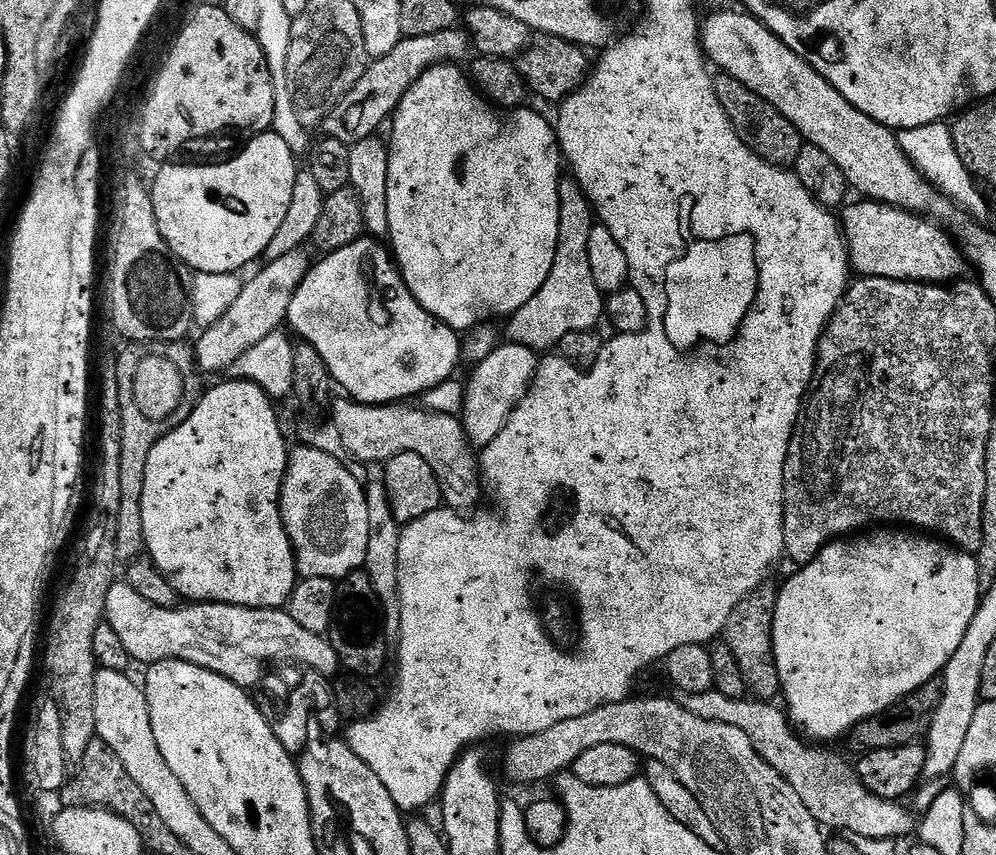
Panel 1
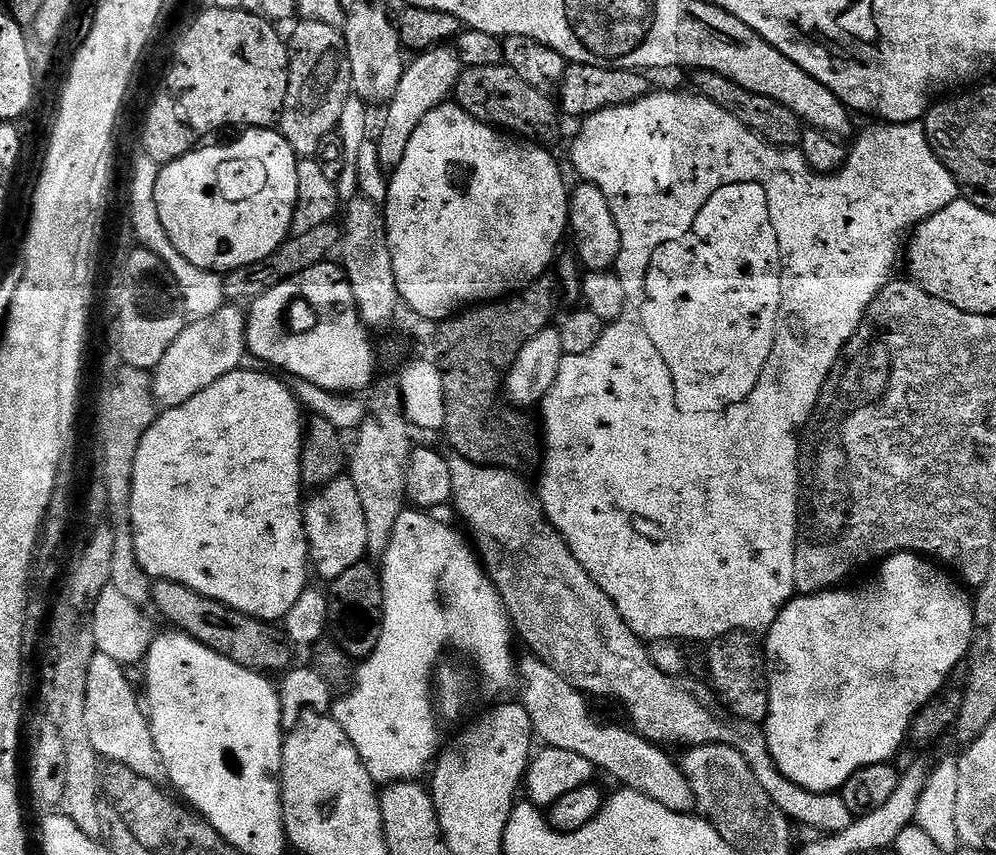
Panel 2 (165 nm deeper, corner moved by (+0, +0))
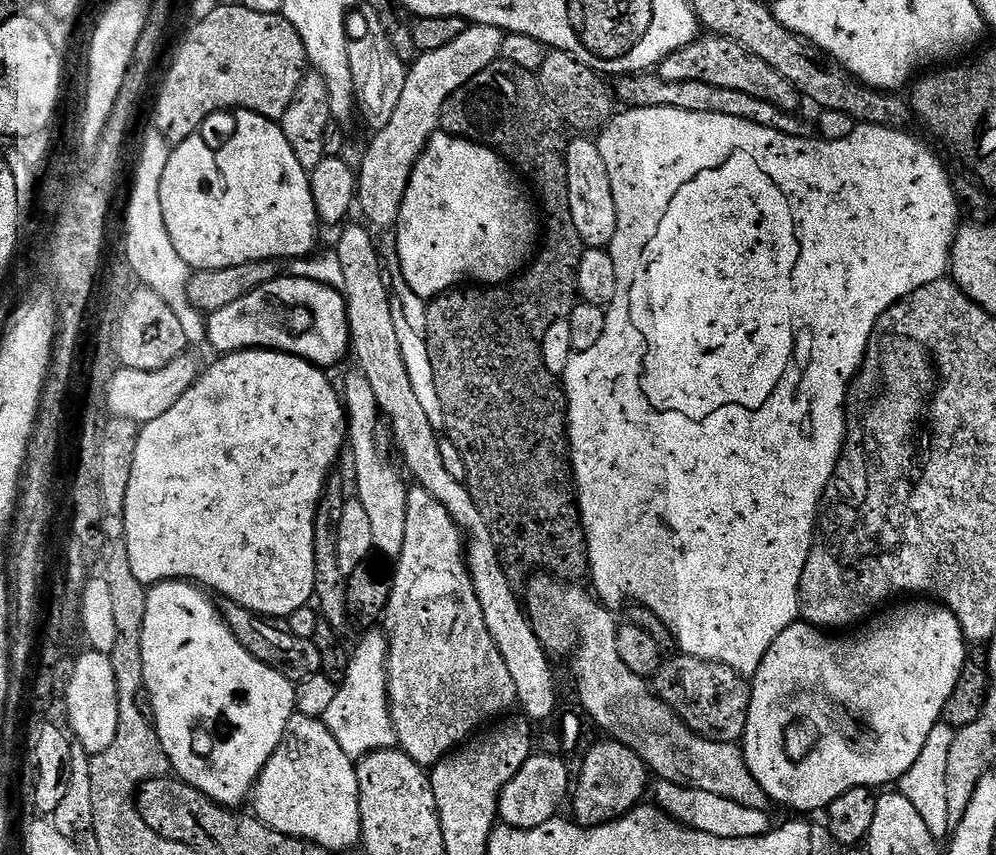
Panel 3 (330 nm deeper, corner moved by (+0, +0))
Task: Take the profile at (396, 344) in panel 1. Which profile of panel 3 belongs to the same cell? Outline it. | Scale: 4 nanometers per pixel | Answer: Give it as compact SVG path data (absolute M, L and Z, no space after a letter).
M287 274L277 275L276 279L258 286L246 298L225 306L223 310L207 317L208 339L216 354L230 352L251 352L253 348L264 348L267 352L285 352L315 364L317 368L332 370L332 367L350 352L348 335L348 304L341 289L331 288L322 282L310 282L310 278L298 278Z

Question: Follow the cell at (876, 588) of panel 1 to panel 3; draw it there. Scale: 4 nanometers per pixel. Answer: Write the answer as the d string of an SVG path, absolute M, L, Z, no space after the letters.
M936 602L920 603L924 604L904 604L901 608L890 609L889 612L881 611L871 621L873 624L869 628L861 627L856 630L861 630L861 632L856 632L853 636L829 634L827 631L817 628L815 624L797 622L791 624L786 630L782 630L782 634L778 634L778 638L774 638L774 646L770 646L770 650L766 650L766 654L762 658L762 666L758 666L755 676L750 680L752 697L748 707L746 730L742 739L746 766L750 766L750 774L754 774L754 782L758 782L758 786L762 786L762 790L773 805L781 804L784 808L793 808L796 811L793 813L796 814L816 812L819 808L821 811L827 809L828 804L834 802L834 798L846 794L846 790L855 788L876 790L879 789L879 784L892 786L895 785L892 784L895 780L896 783L903 781L905 774L911 772L914 762L918 762L918 758L926 746L926 738L930 738L930 730L934 730L934 726L941 723L946 702L950 698L950 694L954 694L954 686L962 674L964 662L970 656L970 652L964 649L966 641L955 614L949 608Z

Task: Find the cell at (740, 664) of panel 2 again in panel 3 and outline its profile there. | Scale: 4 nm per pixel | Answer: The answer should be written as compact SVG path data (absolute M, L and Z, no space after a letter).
M676 654L661 663L654 677L654 691L700 736L727 744L743 739L752 689L749 681L730 666Z

